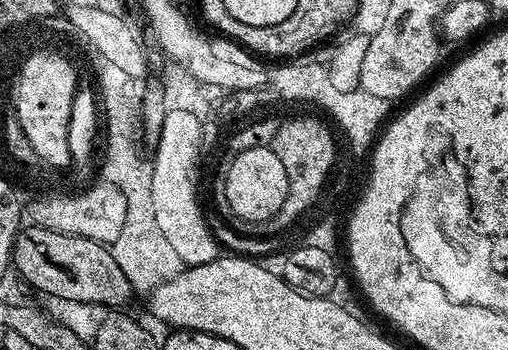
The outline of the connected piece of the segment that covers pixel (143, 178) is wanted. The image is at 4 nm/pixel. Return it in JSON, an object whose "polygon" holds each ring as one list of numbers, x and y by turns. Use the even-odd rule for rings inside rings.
{"polygon":[[114,85,101,87,101,109,107,115,107,135,117,148,109,147,105,151,101,165,100,180,107,184,113,184,123,193,127,201,127,216,123,221,122,232,110,246,112,256,123,270,127,279,132,282,134,290,147,293,159,285,174,279,181,273,185,264,179,253,164,236,163,229,159,226,159,220,155,216,155,203,151,196,151,181,153,180,153,164,145,161,141,163,135,150,125,147,131,139,133,125,131,119,135,117,133,105,127,98,115,95]]}

